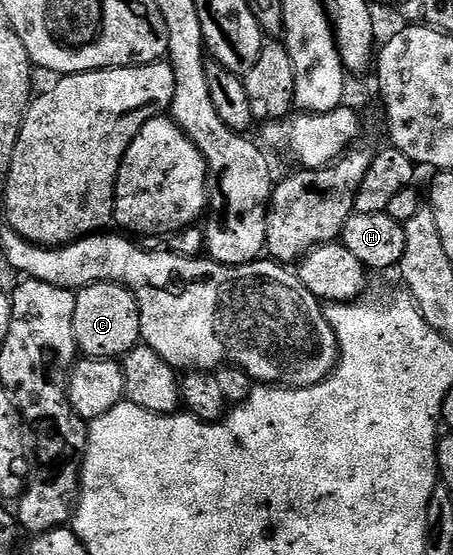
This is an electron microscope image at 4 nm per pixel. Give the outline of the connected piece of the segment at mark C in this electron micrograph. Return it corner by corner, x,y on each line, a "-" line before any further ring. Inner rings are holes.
91,283
80,287
75,296
73,333
86,358
122,360
134,347
140,346
143,337
135,295
119,283

